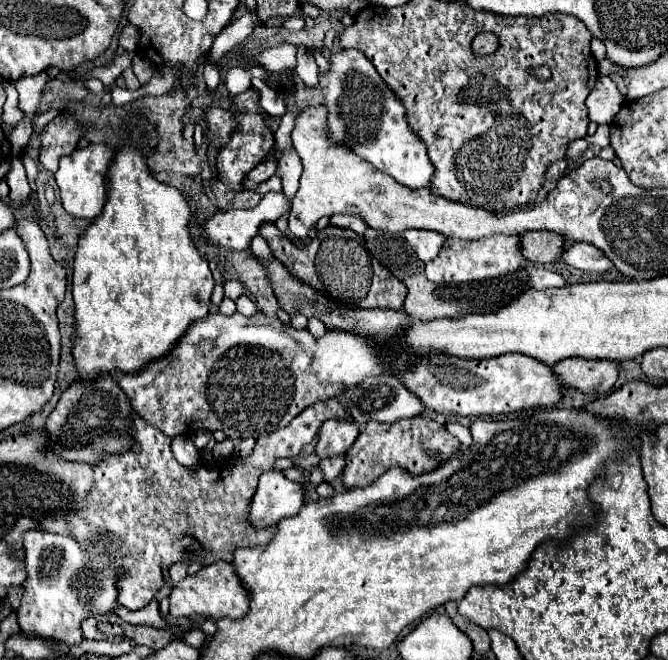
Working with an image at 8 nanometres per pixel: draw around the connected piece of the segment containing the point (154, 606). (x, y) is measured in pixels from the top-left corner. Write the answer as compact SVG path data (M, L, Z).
M152 601L148 607L140 609L140 611L134 611L134 613L118 605L116 615L118 615L122 621L132 623L132 625L152 625L152 627L162 627L162 629L170 627L170 623L168 623L166 619L162 619L162 617L160 617L158 603L156 603L156 601Z

